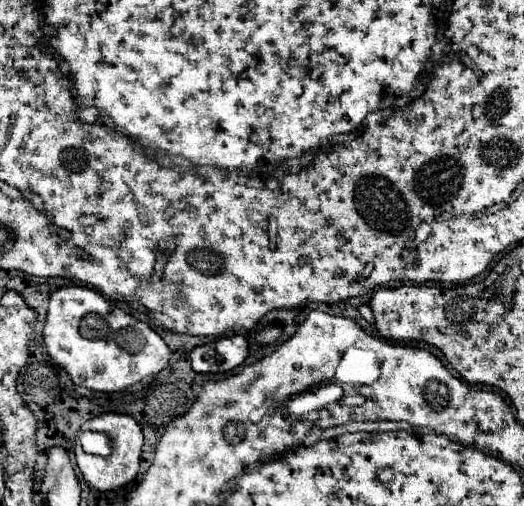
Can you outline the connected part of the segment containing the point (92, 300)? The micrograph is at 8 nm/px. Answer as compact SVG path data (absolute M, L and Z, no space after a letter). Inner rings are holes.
M64 286L52 292L42 334L50 358L70 374L72 382L98 392L120 392L146 376L158 374L168 366L170 360L170 348L156 330L152 330L146 322L132 318L88 286Z

